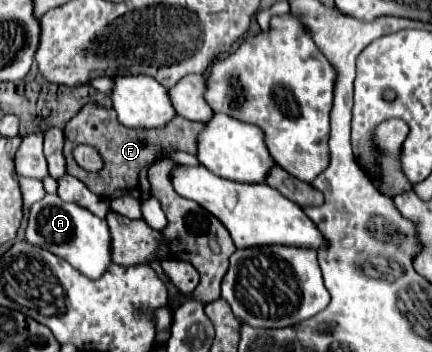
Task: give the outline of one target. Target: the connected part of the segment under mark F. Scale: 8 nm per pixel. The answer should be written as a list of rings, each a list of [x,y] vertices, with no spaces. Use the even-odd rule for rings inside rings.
[[[88,103],[72,121],[68,121],[64,129],[64,137],[66,137],[64,155],[66,155],[66,165],[68,165],[66,171],[68,175],[84,181],[100,197],[116,199],[128,193],[130,195],[136,193],[140,201],[146,201],[150,197],[150,183],[146,177],[150,165],[156,159],[160,159],[164,153],[172,153],[172,151],[186,151],[186,153],[196,155],[196,137],[200,135],[200,129],[204,129],[202,123],[188,121],[184,117],[174,117],[164,129],[128,129],[120,125],[114,109],[104,109],[94,103]],[[80,143],[86,143],[98,149],[104,161],[104,167],[98,173],[88,173],[76,165],[72,153],[74,153],[74,147]]]

